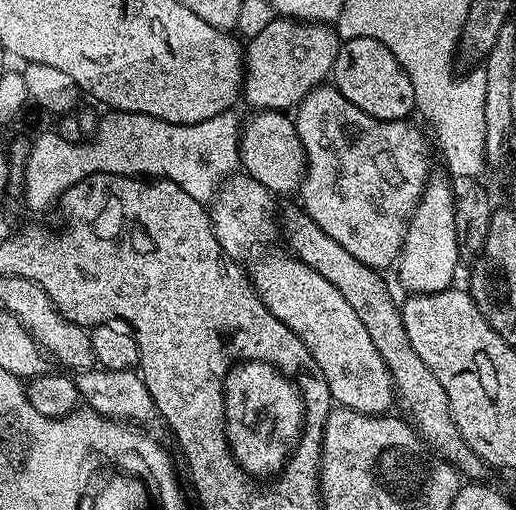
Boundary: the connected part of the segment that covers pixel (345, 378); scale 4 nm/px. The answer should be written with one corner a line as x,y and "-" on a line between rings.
272,254
253,264
250,279
262,304
274,317
282,320
290,332
297,334
302,344
306,344
337,407
377,416
387,415
391,406
393,409
392,377
386,362
370,340
365,325
350,308
349,301
334,284
292,256
275,258

